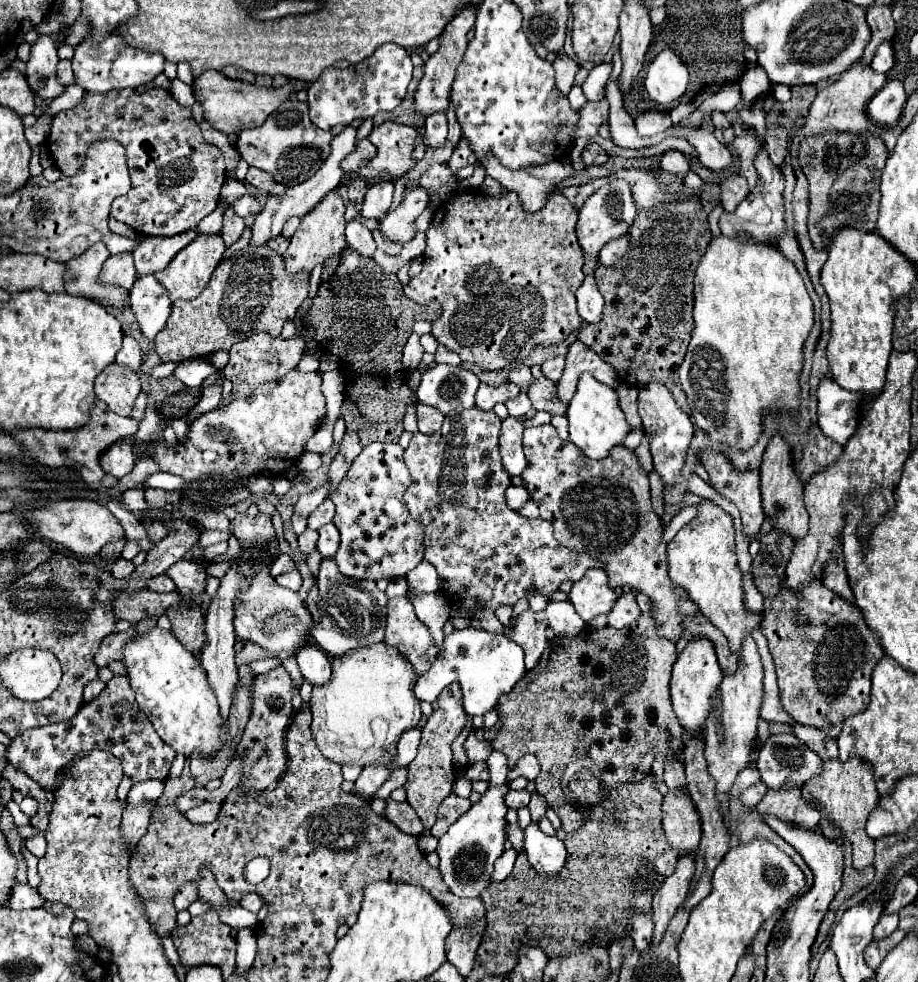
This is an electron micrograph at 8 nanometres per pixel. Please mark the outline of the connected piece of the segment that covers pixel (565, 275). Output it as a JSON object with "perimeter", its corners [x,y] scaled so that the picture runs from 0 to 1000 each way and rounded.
{"perimeter":[[[501,192],[497,197],[492,197],[475,215],[471,221],[471,227],[464,235],[464,254],[462,254],[462,274],[455,282],[447,284],[447,288],[440,292],[440,300],[455,309],[455,311],[466,311],[471,307],[479,309],[481,313],[481,321],[479,325],[471,327],[471,341],[477,345],[479,351],[497,357],[503,368],[512,368],[525,376],[534,376],[534,378],[542,378],[549,374],[560,374],[562,370],[573,368],[575,357],[584,351],[603,351],[610,349],[619,339],[627,337],[634,331],[634,325],[627,317],[627,296],[632,292],[632,288],[636,286],[636,278],[634,278],[634,260],[636,256],[632,254],[632,247],[627,243],[627,223],[630,223],[630,215],[625,213],[625,209],[610,197],[599,197],[595,203],[595,209],[584,215],[584,217],[575,217],[564,199],[560,195],[551,197],[549,201],[527,201],[523,195],[519,192]]]}

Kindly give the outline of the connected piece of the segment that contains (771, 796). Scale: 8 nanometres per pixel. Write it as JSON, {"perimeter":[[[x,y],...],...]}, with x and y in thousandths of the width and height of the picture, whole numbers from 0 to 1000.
{"perimeter":[[[852,801],[847,805],[837,803],[830,816],[821,822],[821,826],[845,830],[858,838],[874,840],[880,844],[889,844],[895,832],[889,822],[876,816],[871,801]]]}

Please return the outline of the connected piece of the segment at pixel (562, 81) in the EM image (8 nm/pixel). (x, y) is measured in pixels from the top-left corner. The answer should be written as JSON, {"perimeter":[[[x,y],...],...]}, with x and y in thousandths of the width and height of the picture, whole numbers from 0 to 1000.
{"perimeter":[[[610,54],[610,56],[606,56],[601,68],[606,72],[606,89],[610,89],[610,93],[617,97],[621,93],[621,89],[625,87],[625,76],[630,72],[630,64],[625,60],[621,60],[619,56]]]}

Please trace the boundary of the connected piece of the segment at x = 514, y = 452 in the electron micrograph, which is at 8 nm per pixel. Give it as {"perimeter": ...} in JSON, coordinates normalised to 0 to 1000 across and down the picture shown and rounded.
{"perimeter":[[[553,425],[551,429],[547,429],[547,437],[545,437],[545,465],[547,465],[547,474],[557,486],[566,485],[569,478],[573,476],[573,465],[569,459],[569,427]]]}

